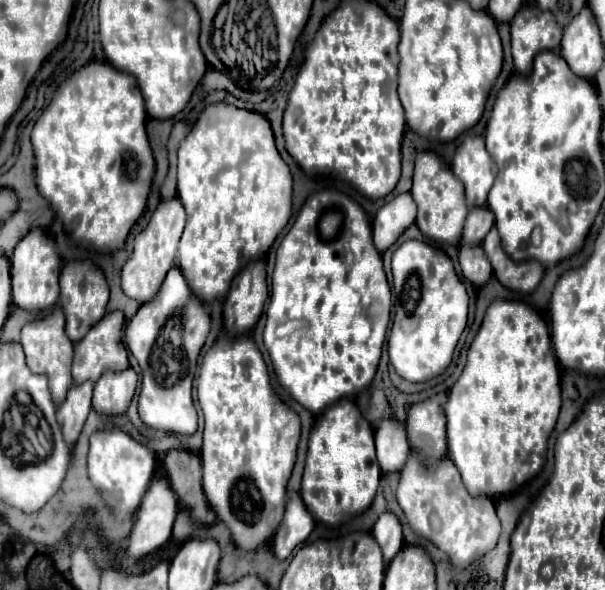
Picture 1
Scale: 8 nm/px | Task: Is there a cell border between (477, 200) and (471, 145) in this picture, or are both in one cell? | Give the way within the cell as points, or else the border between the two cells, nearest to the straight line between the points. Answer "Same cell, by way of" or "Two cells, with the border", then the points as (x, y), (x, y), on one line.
Same cell, by way of (483, 182)

